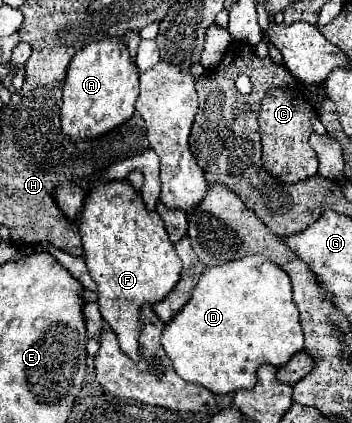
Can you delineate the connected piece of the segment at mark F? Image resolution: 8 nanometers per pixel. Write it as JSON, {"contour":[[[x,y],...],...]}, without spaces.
{"contour":[[[128,181],[94,183],[84,201],[78,227],[90,277],[98,283],[100,315],[116,333],[122,351],[130,359],[140,359],[140,311],[144,305],[162,301],[178,283],[182,271],[180,257],[168,239],[160,215],[146,209],[140,193]]]}

